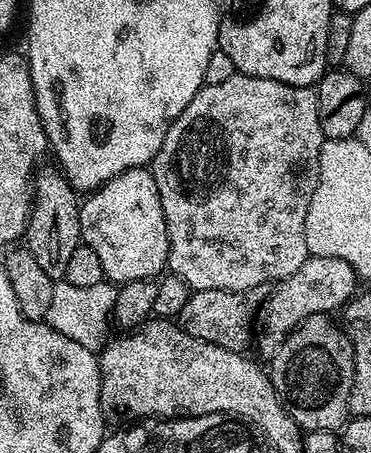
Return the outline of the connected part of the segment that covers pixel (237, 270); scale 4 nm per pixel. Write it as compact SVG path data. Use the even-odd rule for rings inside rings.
M239 73L231 75L219 85L205 83L198 93L194 93L194 101L190 101L190 105L186 105L186 109L182 109L182 113L172 122L166 133L166 141L162 141L162 149L158 149L150 164L152 176L158 185L158 197L162 201L162 213L166 217L167 270L177 275L192 291L202 289L245 291L275 284L290 277L290 273L298 273L298 269L302 269L302 265L310 258L306 245L306 213L318 189L320 150L324 141L318 117L318 94L312 87L295 87L282 81L270 81L266 77Z

